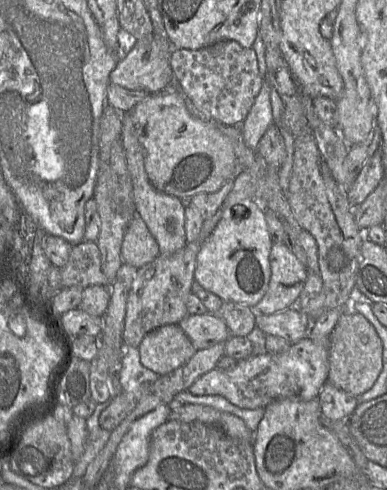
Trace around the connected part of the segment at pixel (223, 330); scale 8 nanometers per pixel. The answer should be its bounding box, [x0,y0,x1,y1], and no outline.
[178,314,231,351]

